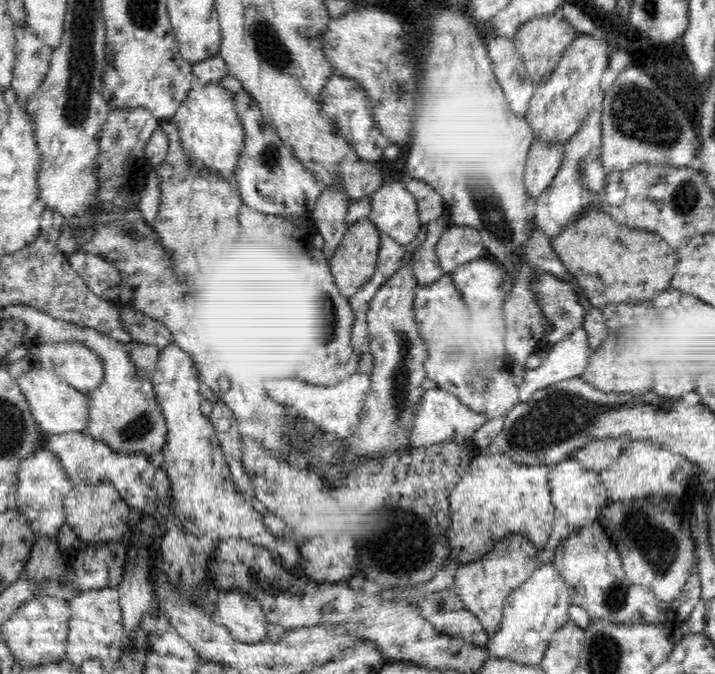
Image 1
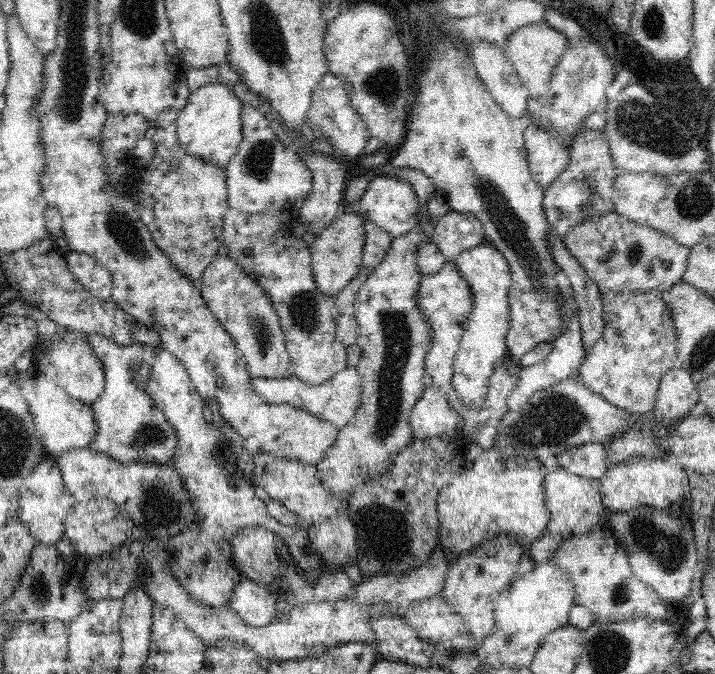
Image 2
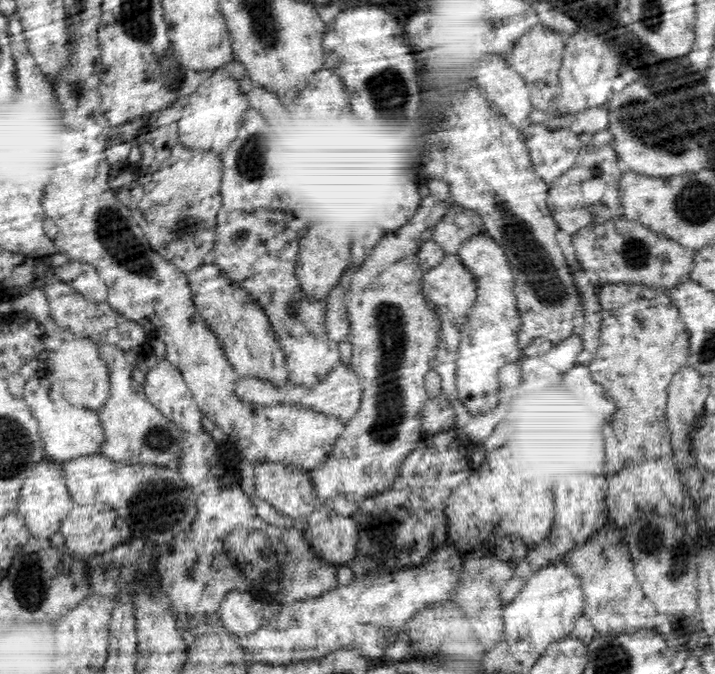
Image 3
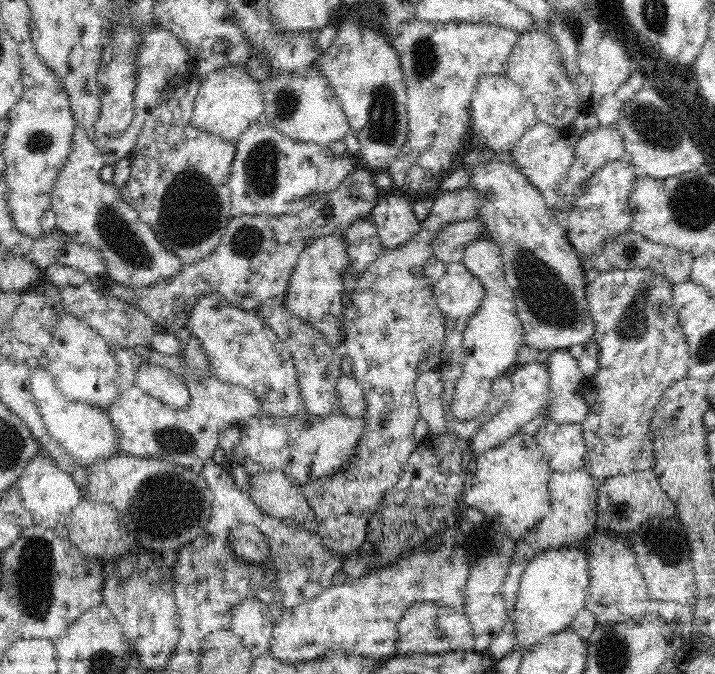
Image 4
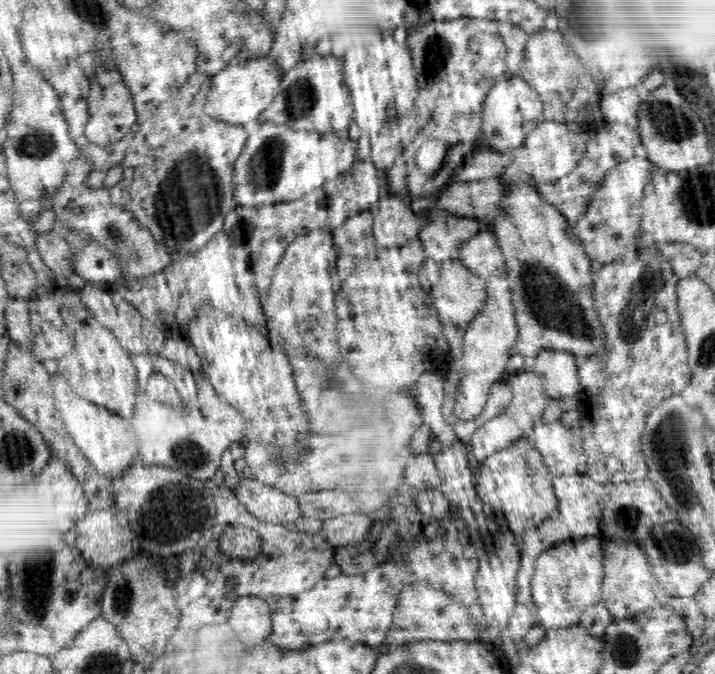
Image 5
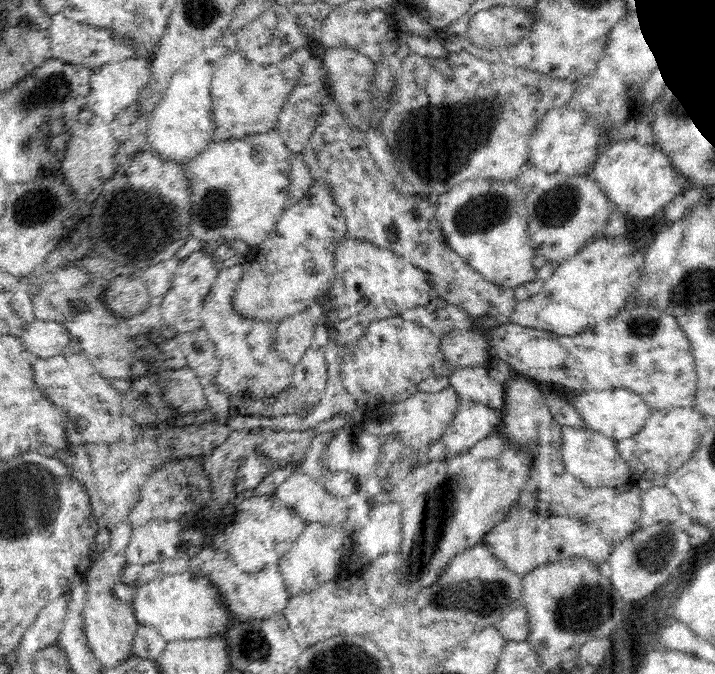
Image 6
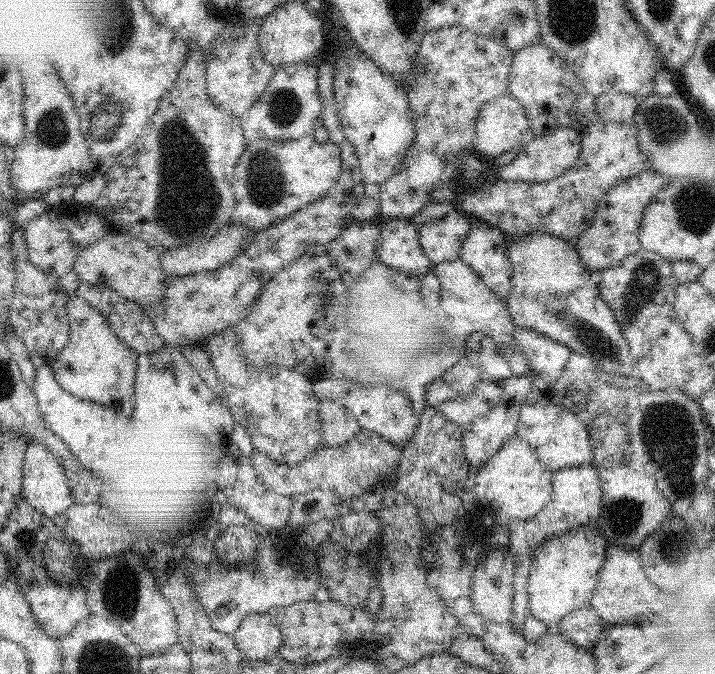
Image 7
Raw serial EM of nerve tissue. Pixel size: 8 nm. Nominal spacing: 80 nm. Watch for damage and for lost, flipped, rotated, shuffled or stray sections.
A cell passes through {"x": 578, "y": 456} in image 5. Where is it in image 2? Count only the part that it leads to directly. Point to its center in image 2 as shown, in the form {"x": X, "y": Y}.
{"x": 588, "y": 461}

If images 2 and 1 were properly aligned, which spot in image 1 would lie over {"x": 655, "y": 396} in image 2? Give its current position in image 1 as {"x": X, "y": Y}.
{"x": 656, "y": 387}

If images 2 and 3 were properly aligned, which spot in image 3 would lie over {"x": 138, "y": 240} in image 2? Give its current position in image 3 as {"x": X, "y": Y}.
{"x": 133, "y": 245}

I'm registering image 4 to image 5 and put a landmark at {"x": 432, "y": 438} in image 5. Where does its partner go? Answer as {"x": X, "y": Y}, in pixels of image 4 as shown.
{"x": 428, "y": 436}

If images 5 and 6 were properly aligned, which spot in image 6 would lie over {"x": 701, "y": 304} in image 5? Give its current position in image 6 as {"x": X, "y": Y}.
{"x": 481, "y": 656}

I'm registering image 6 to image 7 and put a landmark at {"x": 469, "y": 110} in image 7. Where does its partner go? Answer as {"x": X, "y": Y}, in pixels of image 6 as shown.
{"x": 614, "y": 381}

